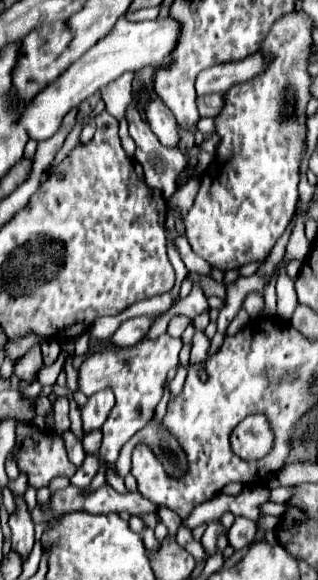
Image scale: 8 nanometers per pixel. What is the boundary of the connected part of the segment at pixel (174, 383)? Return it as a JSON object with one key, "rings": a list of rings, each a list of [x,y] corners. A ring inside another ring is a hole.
{"rings":[[[184,366],[184,368],[178,368],[176,378],[174,378],[174,380],[170,380],[170,384],[168,384],[168,390],[170,390],[170,400],[172,400],[172,398],[176,398],[176,396],[182,392],[184,378],[186,378],[186,366]]]}

